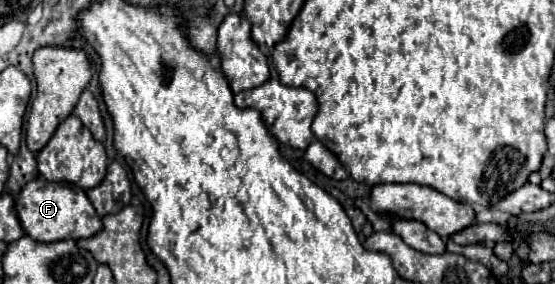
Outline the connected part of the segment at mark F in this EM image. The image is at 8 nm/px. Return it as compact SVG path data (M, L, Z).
M42 176L28 182L16 200L18 218L24 232L36 242L58 242L58 240L80 240L90 238L102 230L102 218L94 210L86 192L80 186L66 182L50 182Z

